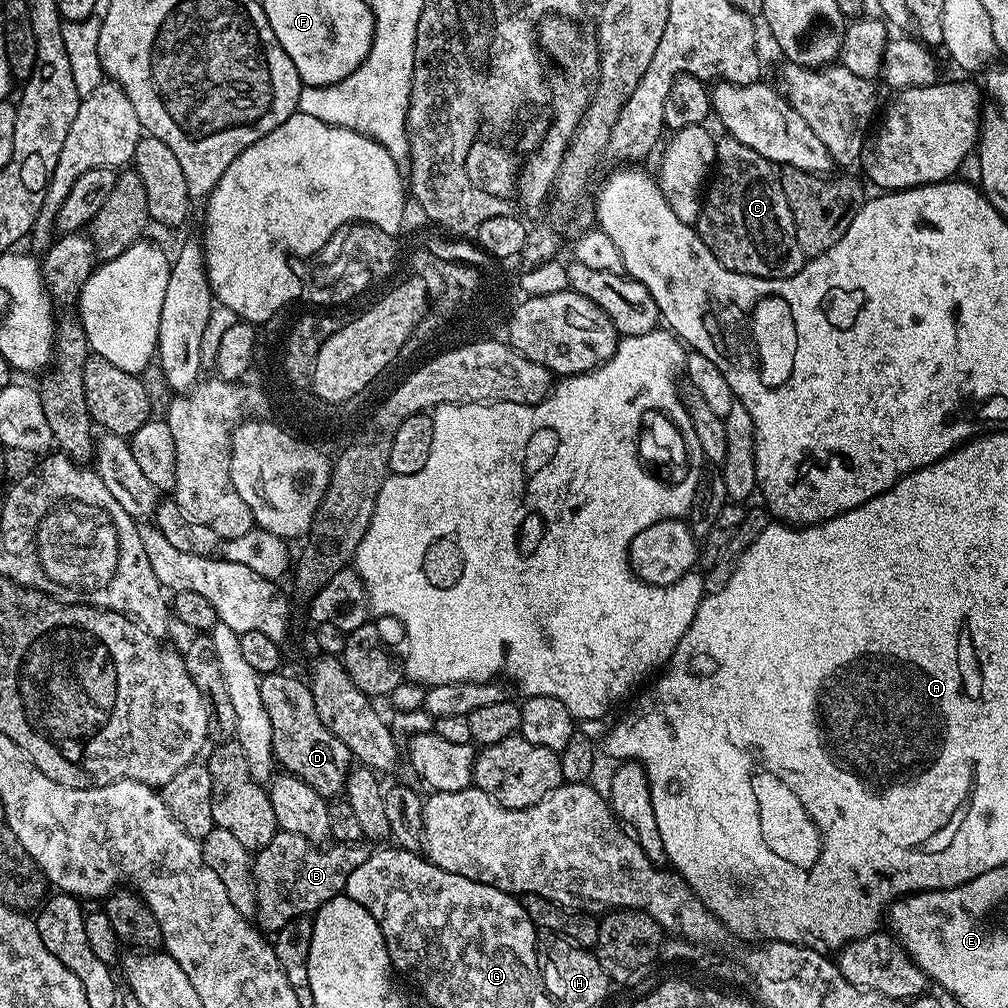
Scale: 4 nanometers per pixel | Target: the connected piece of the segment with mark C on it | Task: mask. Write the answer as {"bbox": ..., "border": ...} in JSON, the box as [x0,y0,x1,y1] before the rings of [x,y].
{"bbox":[694,135,806,280],"border":[[[730,135],[721,137],[716,140],[714,171],[694,225],[697,234],[726,270],[767,280],[796,276],[804,268],[806,257],[802,246],[798,246],[777,165]]]}

